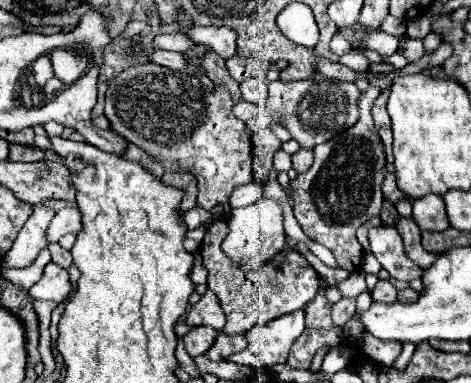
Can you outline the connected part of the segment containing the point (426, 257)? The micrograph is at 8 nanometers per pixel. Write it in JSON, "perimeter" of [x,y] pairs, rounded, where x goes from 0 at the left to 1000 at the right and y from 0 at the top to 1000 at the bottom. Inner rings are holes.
{"perimeter":[[[847,569],[843,580],[843,601],[856,621],[856,637],[860,637],[860,663],[868,668],[868,679],[877,679],[890,700],[911,700],[928,663],[919,658],[907,658],[898,642],[894,642],[894,601],[890,590],[873,574],[873,569]]]}

